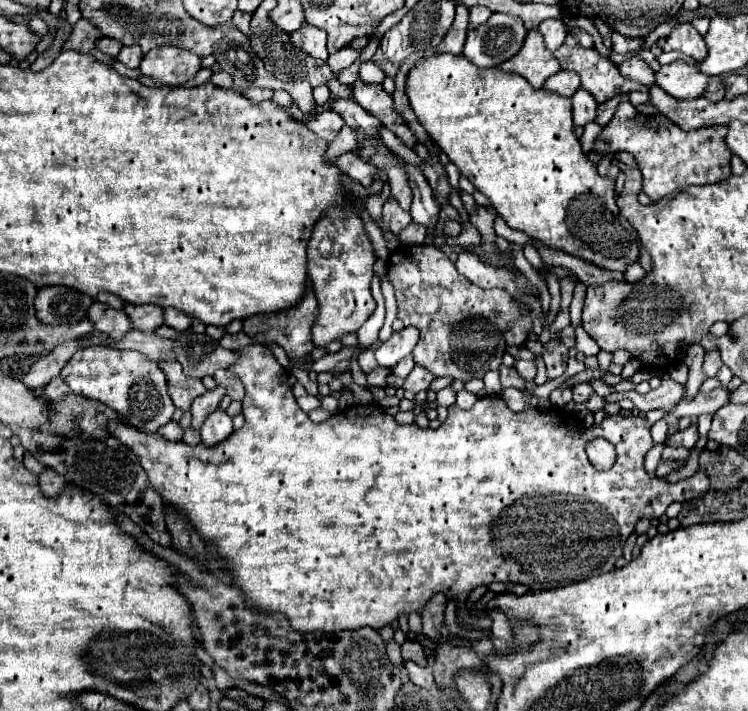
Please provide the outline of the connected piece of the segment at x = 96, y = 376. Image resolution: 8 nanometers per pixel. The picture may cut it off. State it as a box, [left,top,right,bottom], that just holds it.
[60,346,174,432]

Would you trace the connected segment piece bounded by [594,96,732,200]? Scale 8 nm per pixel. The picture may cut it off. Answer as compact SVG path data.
M624 96L624 102L618 106L610 124L604 126L604 132L596 140L594 152L614 154L614 148L632 152L642 172L644 184L642 190L650 196L650 200L660 200L674 190L680 190L690 184L708 184L720 182L730 176L730 156L732 152L724 144L726 126L698 128L698 130L680 130L672 126L668 118L662 116L644 116L640 114Z

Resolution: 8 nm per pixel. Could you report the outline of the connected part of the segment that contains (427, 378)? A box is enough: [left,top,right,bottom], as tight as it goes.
[402,366,434,394]

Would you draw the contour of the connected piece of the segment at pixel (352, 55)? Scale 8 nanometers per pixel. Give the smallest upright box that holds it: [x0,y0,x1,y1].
[328,46,364,74]

